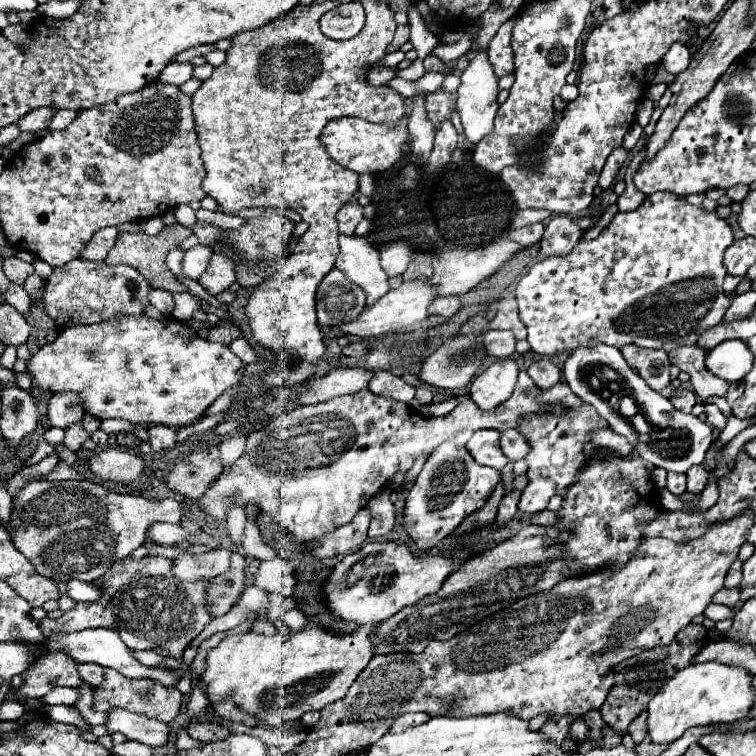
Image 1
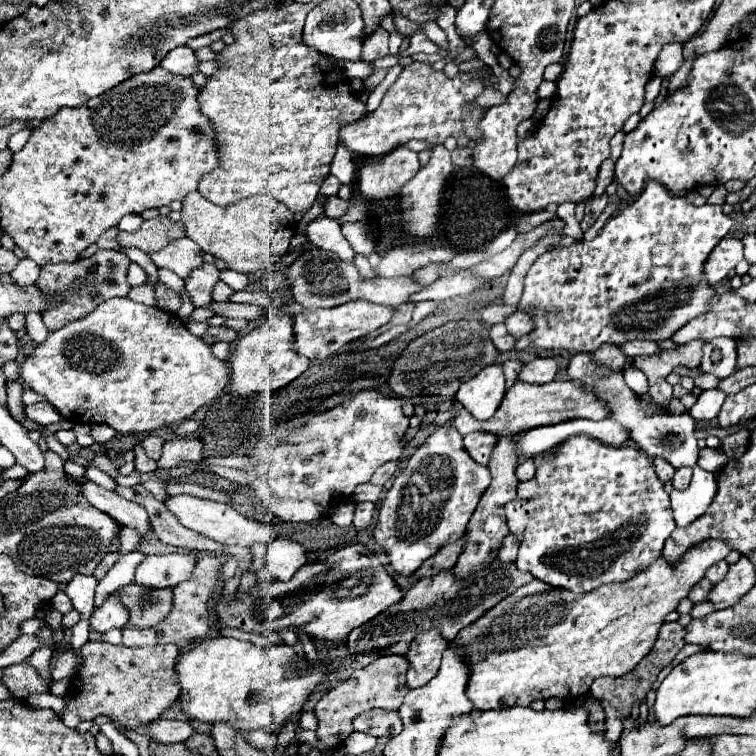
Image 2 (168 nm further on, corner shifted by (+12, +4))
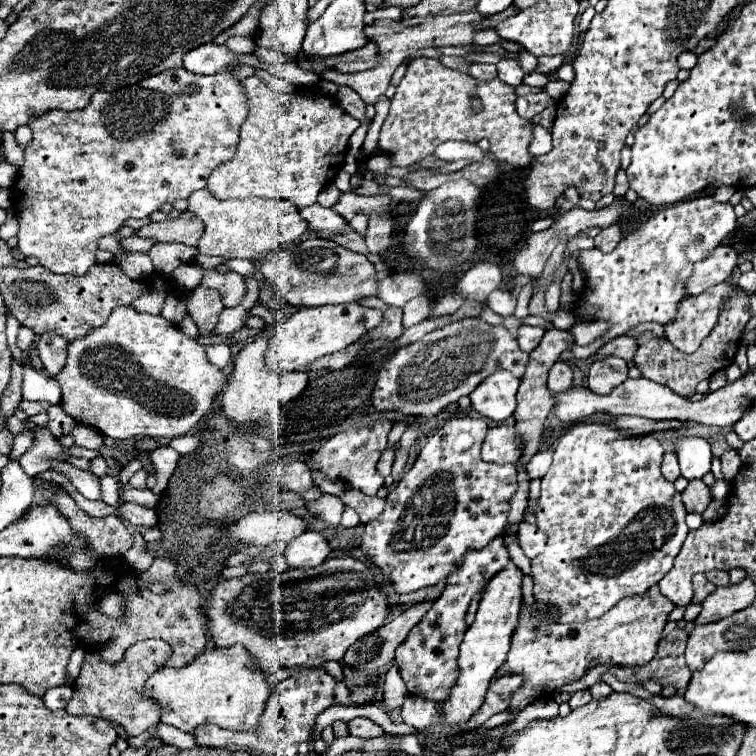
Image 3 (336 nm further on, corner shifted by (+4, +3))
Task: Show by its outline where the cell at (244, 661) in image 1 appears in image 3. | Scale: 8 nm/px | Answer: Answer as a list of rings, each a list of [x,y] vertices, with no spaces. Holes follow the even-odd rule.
[[[232,646],[232,648],[212,648],[200,654],[194,662],[182,666],[182,668],[158,668],[156,674],[152,674],[146,684],[144,684],[144,696],[158,702],[162,708],[160,722],[170,724],[182,732],[194,734],[194,728],[200,724],[216,724],[220,728],[228,730],[252,730],[258,724],[258,718],[262,716],[268,696],[270,696],[270,686],[266,684],[266,676],[262,672],[250,670],[250,656],[242,646]]]

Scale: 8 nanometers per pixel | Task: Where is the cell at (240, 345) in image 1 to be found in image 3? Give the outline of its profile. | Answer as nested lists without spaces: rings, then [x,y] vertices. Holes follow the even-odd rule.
[[[214,344],[214,346],[206,346],[206,356],[208,362],[216,368],[226,368],[230,364],[230,348],[226,344]]]

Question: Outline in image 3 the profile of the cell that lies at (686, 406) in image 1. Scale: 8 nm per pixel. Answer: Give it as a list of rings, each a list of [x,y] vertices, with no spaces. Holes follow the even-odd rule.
[[[736,290],[728,298],[724,298],[718,324],[714,326],[710,336],[702,342],[702,346],[694,354],[680,352],[678,348],[674,348],[670,344],[670,340],[666,336],[656,336],[652,332],[636,336],[638,350],[636,350],[636,356],[634,356],[634,364],[640,368],[644,378],[660,382],[660,384],[668,386],[670,390],[674,390],[676,394],[680,394],[680,396],[692,396],[692,392],[696,390],[696,384],[700,380],[710,378],[720,368],[726,370],[734,362],[736,350],[740,346],[742,330],[750,320],[748,306],[750,306],[750,302],[748,302],[748,294],[744,290]]]

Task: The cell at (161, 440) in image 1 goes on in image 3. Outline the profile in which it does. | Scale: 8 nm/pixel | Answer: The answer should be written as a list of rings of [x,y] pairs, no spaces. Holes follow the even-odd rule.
[[[160,446],[150,452],[150,462],[156,470],[156,486],[152,488],[154,494],[162,494],[168,486],[168,480],[172,478],[176,464],[178,464],[178,452],[170,446]]]

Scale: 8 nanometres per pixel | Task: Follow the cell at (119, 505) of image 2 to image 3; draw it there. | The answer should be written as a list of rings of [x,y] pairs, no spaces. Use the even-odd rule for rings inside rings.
[[[52,462],[52,468],[62,472],[84,498],[100,500],[100,480],[94,474],[84,472],[84,470],[76,468],[76,466],[68,464],[68,462],[64,462],[64,464],[62,462]]]

